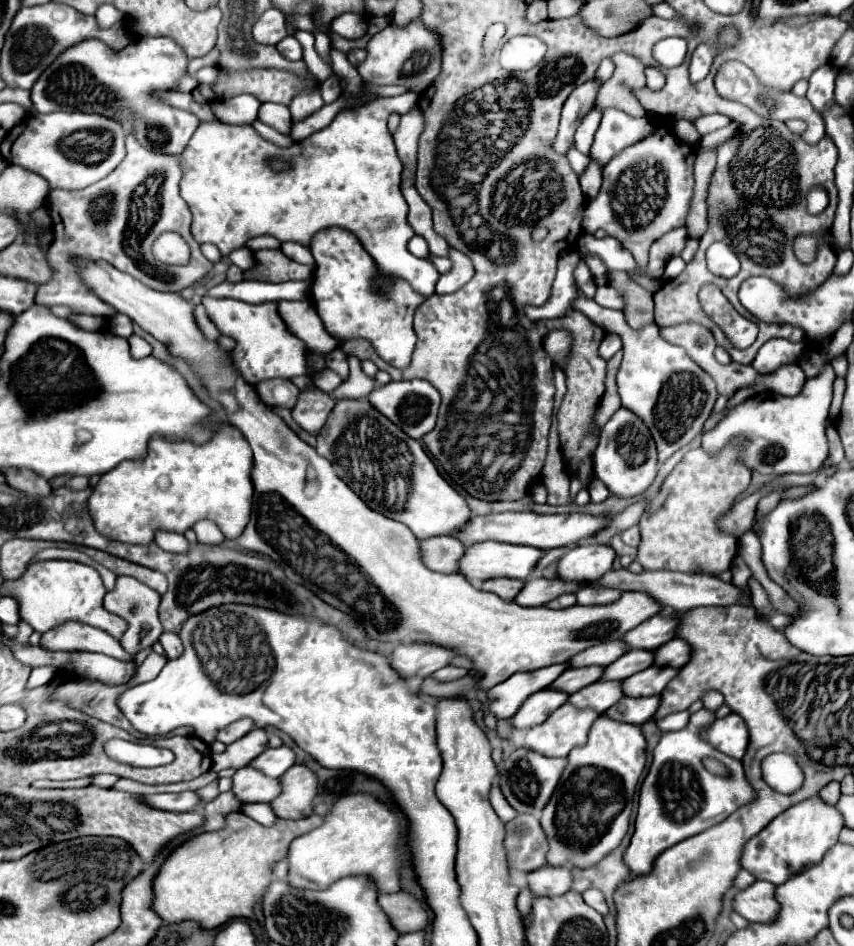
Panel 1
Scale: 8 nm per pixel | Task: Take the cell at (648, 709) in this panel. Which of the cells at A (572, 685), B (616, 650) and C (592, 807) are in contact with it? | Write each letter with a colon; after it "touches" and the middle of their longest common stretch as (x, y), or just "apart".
A: apart
B: apart
C: touches (622, 720)

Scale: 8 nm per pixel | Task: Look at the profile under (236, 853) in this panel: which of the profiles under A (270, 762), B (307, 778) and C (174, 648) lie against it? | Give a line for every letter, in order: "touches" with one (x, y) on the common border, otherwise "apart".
A: apart
B: touches (297, 818)
C: apart

